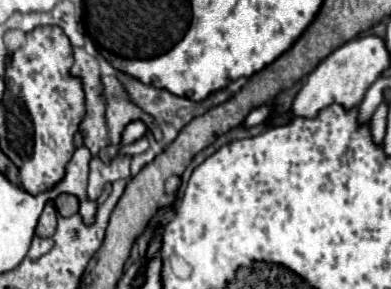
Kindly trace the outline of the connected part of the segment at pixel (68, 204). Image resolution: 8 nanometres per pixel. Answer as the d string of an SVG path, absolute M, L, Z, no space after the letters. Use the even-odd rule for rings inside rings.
M61 193L55 199L55 207L57 207L57 211L77 211L79 209L79 199L75 195Z

